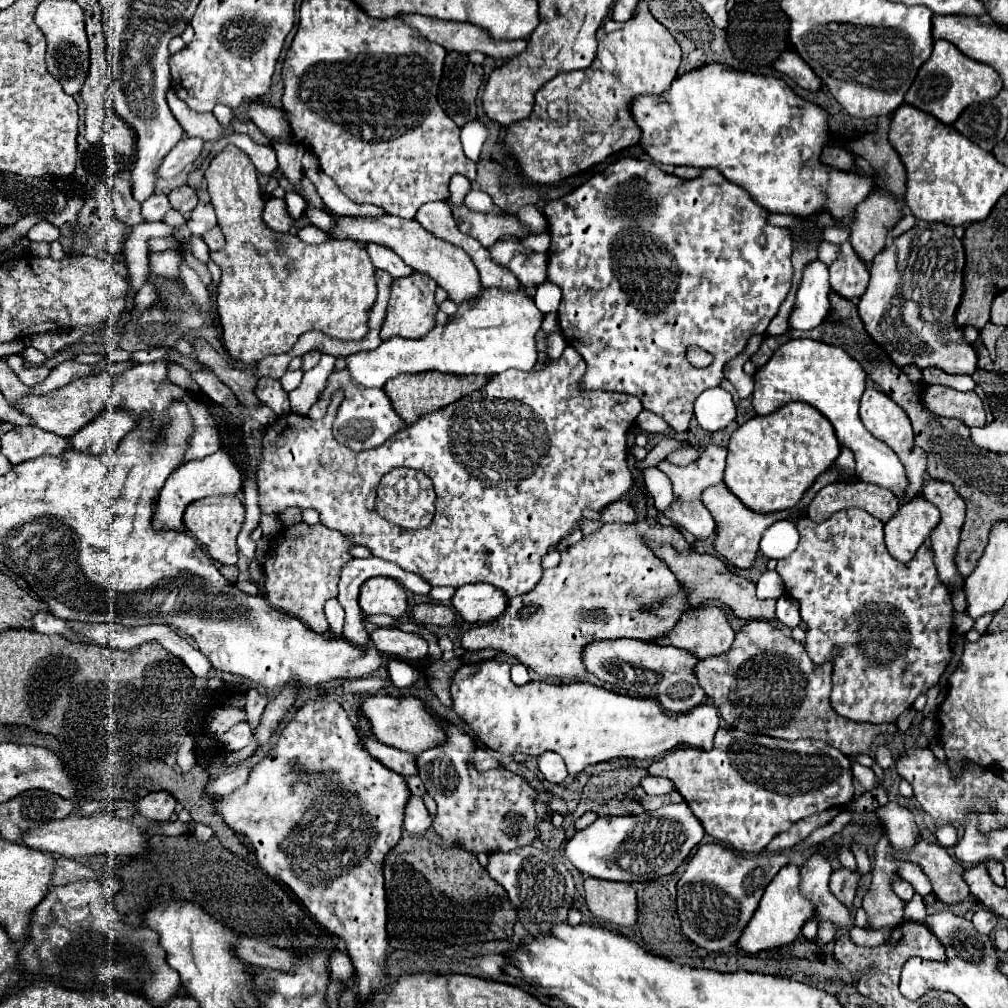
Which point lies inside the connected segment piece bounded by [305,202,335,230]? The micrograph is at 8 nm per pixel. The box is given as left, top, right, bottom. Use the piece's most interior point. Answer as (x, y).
(320, 218)

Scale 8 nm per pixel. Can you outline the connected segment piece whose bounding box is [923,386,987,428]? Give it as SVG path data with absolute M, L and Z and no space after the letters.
M927 386L923 390L923 404L931 412L939 412L939 416L959 418L969 428L973 426L985 426L987 414L983 408L973 410L971 408L971 394L959 392L949 386Z

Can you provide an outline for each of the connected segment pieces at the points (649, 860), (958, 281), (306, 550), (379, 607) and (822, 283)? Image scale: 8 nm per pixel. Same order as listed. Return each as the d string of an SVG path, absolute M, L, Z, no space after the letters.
M681 802L635 816L599 816L591 826L579 830L565 844L565 856L579 872L593 878L619 882L649 882L659 876L671 874L703 840L703 836L705 832L701 822L695 818L695 814L691 814L687 802Z
M919 220L875 256L867 292L859 300L859 316L869 336L891 354L897 366L937 366L947 374L969 376L977 370L977 350L965 342L965 328L955 322L963 296L963 268L963 244L951 226L941 222Z
M299 522L291 528L285 528L277 540L277 546L271 550L265 562L265 592L269 604L303 620L311 630L325 634L329 628L323 606L329 598L337 596L339 570L343 568L343 562L351 560L347 552L351 546L353 544L347 542L343 534L329 530L323 524L307 526Z
M375 576L361 586L359 606L365 614L389 614L399 618L407 610L407 594L397 580Z
M811 262L803 272L795 308L789 316L789 326L797 330L811 330L819 326L831 310L829 304L829 268L823 262Z

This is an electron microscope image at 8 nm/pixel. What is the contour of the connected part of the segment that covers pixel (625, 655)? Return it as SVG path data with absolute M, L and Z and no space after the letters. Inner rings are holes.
M621 638L589 642L583 648L581 658L589 674L611 684L615 690L655 698L659 704L663 704L663 708L671 712L687 712L705 700L703 690L695 686L695 676L691 676L691 666L695 666L697 658L693 654L685 654L685 650L673 646L655 646L653 642L643 640Z

